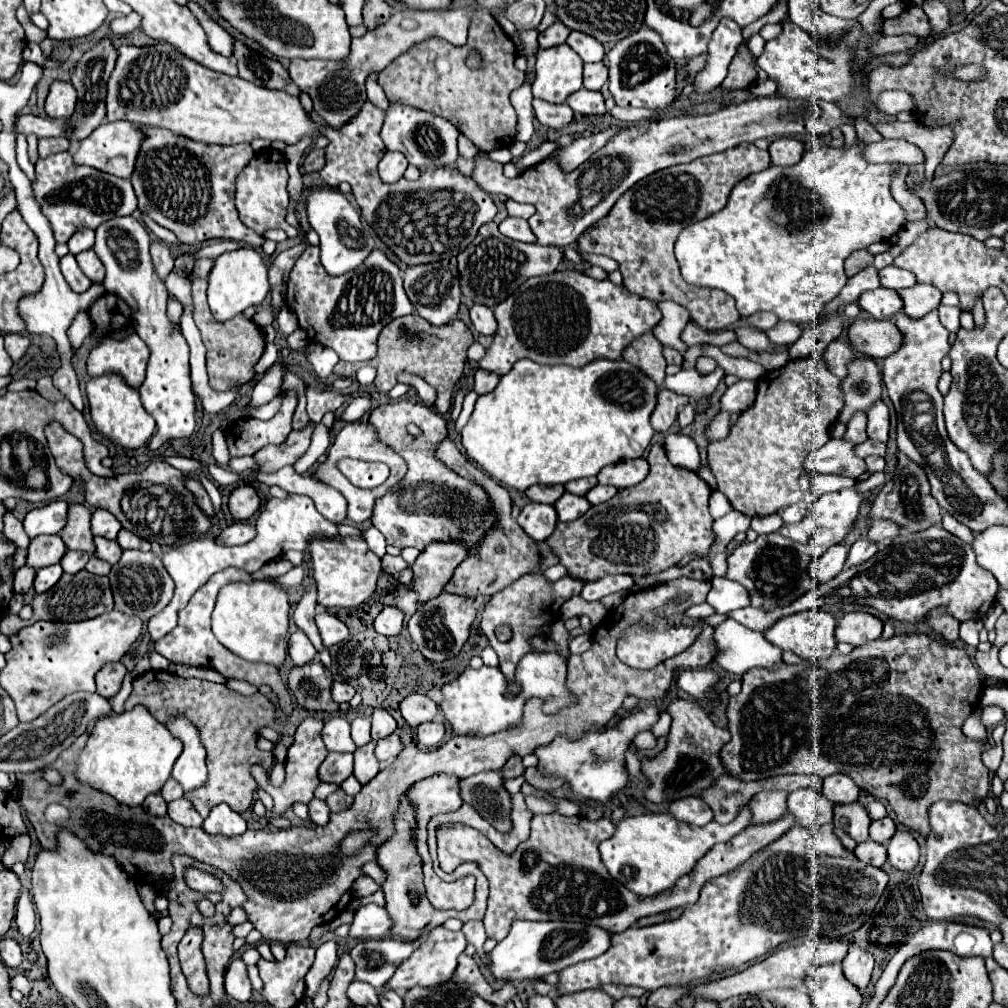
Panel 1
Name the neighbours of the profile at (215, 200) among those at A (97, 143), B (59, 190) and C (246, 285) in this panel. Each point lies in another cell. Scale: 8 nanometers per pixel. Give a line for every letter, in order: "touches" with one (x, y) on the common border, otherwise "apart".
A: touches (139, 151)
B: touches (135, 193)
C: touches (251, 246)

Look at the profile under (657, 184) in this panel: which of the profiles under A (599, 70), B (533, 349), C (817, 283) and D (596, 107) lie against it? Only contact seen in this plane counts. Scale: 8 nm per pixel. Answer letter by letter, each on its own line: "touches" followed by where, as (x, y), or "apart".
A: apart
B: touches (638, 295)
C: touches (703, 219)
D: apart

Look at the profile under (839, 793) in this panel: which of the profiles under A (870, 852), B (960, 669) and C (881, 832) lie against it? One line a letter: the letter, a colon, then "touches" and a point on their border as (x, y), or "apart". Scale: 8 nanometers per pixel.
A: apart
B: touches (846, 775)
C: apart

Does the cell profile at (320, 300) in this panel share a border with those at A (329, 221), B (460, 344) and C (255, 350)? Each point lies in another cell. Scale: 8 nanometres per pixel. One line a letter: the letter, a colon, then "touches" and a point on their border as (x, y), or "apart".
A: touches (347, 271)
B: touches (382, 329)
C: apart

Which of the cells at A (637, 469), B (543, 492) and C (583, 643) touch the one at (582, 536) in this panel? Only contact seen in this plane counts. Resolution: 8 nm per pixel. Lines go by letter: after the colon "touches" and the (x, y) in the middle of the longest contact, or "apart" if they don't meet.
A: touches (642, 480)
B: apart
C: apart

